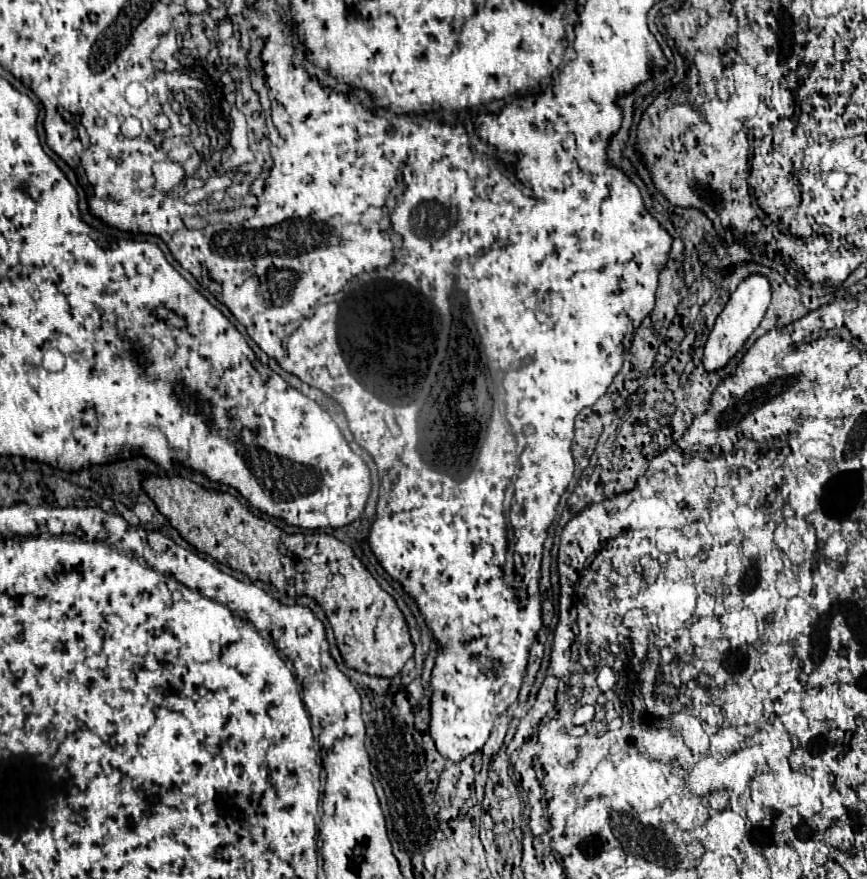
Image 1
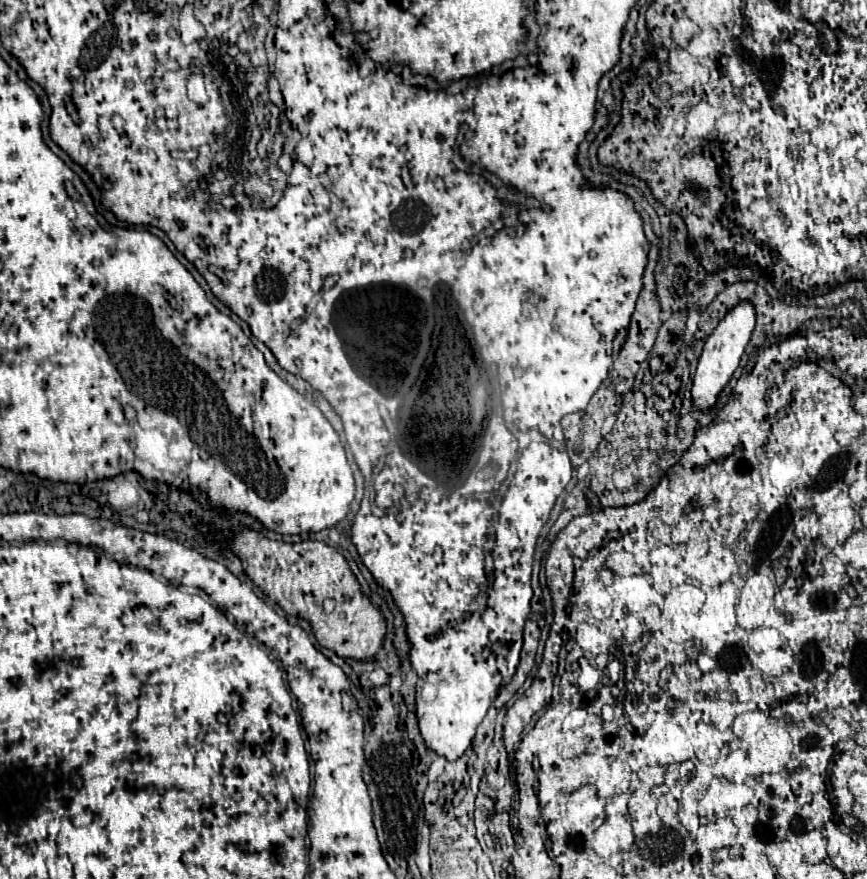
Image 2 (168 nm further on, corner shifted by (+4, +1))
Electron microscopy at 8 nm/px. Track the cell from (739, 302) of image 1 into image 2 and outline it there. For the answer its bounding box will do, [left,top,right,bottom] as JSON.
[691,303,755,413]

